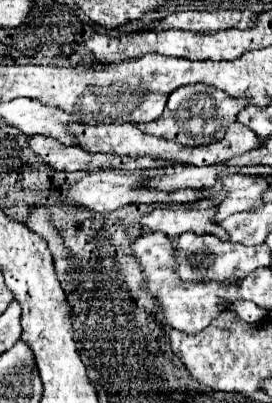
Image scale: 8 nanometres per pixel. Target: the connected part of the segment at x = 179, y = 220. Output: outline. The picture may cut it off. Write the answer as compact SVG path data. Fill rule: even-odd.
M154 209L150 215L142 217L140 223L148 231L162 231L168 237L178 237L186 231L210 233L220 239L228 239L228 233L214 221L216 209Z

